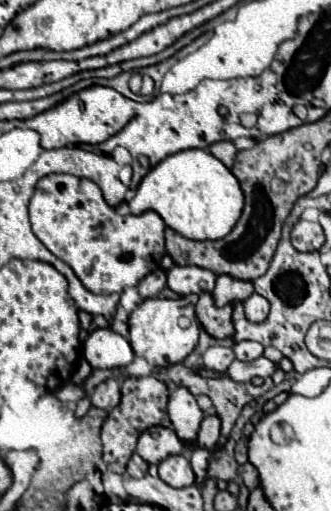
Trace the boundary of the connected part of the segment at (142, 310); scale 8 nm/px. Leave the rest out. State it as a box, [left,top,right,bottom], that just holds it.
[129,296,199,366]

